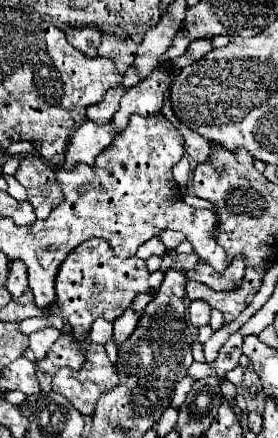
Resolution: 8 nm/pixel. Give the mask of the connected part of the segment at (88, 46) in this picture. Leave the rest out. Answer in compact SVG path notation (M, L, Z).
M69 27L65 31L67 35L67 41L77 47L81 53L89 55L89 57L97 57L97 49L101 45L101 33L97 29L91 29L91 27Z

